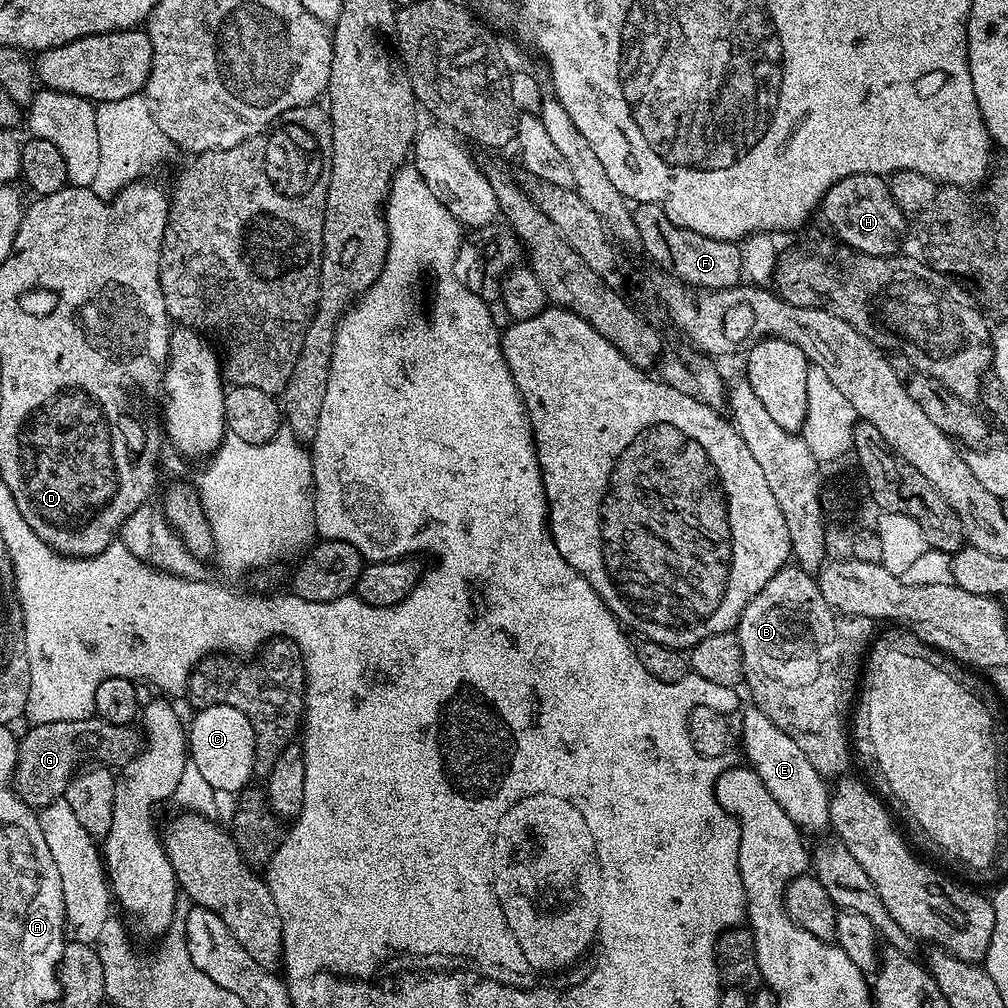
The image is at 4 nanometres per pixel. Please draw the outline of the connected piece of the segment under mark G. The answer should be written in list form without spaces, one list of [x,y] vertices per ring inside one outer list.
[[[99,718],[78,722],[33,724],[16,745],[16,773],[12,786],[34,810],[45,808],[63,797],[72,777],[89,762],[109,770],[119,770],[140,753],[142,736],[132,724],[111,724]]]

